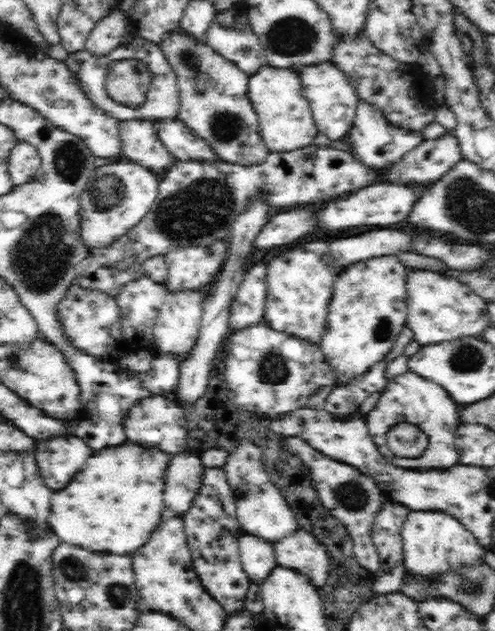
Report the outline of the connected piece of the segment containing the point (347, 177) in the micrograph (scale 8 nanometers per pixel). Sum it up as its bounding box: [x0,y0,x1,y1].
[79,145,377,296]

